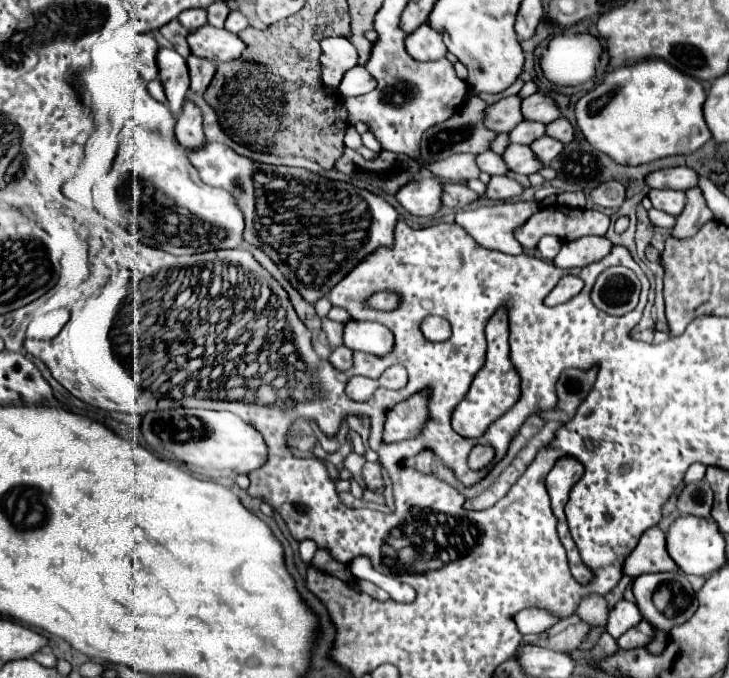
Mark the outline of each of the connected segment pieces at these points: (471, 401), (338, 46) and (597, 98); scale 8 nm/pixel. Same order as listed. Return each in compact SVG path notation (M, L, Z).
M499 309L489 319L485 337L487 337L487 361L475 375L465 399L455 407L451 417L451 427L461 437L481 437L493 421L497 421L505 411L509 411L517 403L521 395L521 387L519 387L521 379L509 359L509 323L503 309Z
M327 37L321 41L321 67L323 67L323 81L329 87L339 87L345 71L357 65L357 49L351 45L349 39L343 37Z
M663 59L619 67L603 83L583 95L577 105L577 123L585 139L621 165L643 165L669 155L687 155L711 139L703 119L705 91L691 75L669 67Z

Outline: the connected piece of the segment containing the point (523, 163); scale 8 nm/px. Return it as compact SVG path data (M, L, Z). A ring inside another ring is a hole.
M517 143L509 145L503 153L503 159L505 159L505 163L509 165L511 171L521 173L521 175L533 175L533 173L537 173L545 167L537 159L537 155L533 155L529 145L517 145Z

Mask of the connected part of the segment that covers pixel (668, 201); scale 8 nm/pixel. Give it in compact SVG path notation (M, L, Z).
M651 189L649 191L649 199L653 203L655 209L665 211L669 215L679 215L685 207L685 193L683 191L669 191L669 189Z

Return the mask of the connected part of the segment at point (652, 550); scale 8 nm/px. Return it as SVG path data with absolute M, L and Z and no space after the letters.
M658 525L645 531L645 535L641 535L639 545L631 551L623 567L623 573L629 577L639 577L643 573L655 571L677 571L677 565L665 549L665 533Z

